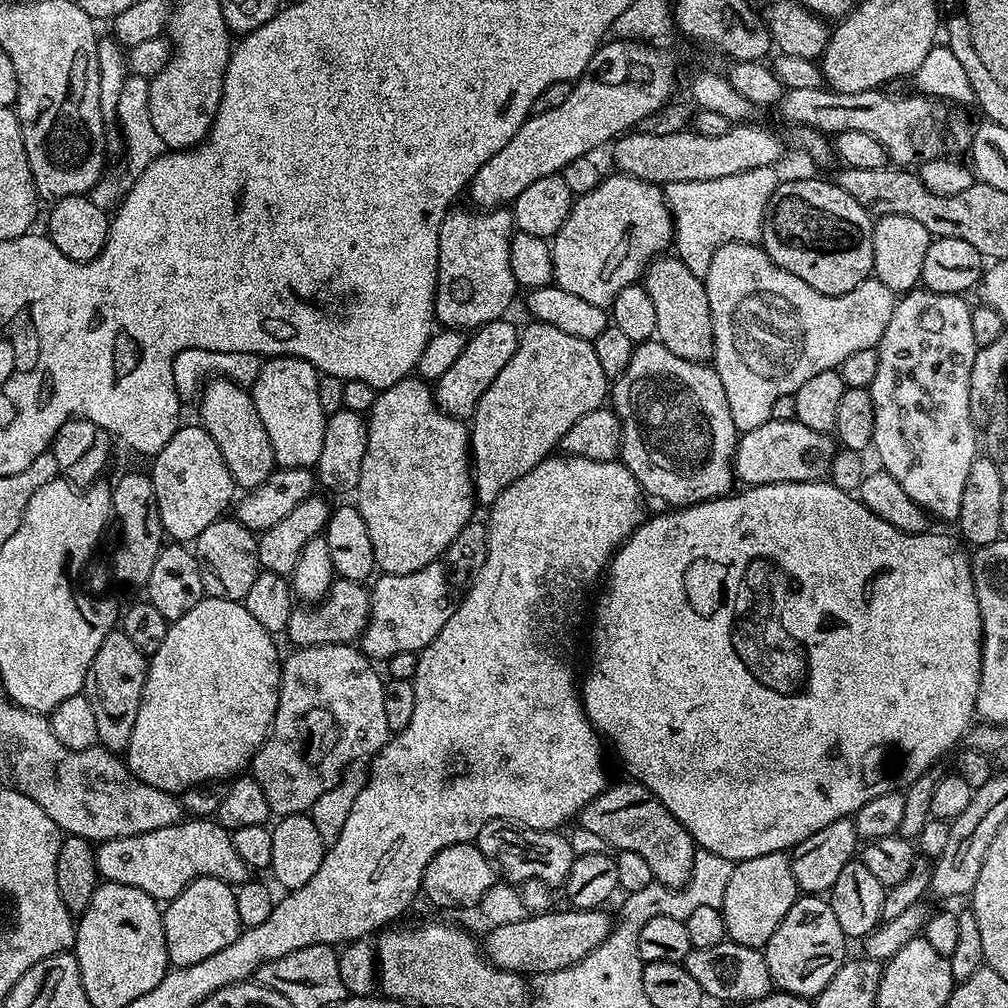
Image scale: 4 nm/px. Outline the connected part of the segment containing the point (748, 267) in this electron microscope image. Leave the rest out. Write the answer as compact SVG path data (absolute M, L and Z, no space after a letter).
M723 244L710 258L710 266L702 277L706 298L710 302L710 318L714 326L714 367L722 378L722 390L726 390L726 402L730 406L730 418L734 418L737 433L743 434L762 426L772 419L774 398L791 396L814 374L822 374L831 368L839 369L850 354L858 350L876 348L886 326L890 326L890 314L894 314L897 297L875 278L863 280L846 294L831 296L806 286L802 278L782 270L756 244Z

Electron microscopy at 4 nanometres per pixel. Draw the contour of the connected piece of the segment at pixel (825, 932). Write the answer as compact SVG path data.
M820 894L797 895L794 906L786 910L786 918L782 918L778 930L770 934L767 944L762 949L773 985L781 992L815 998L824 989L826 982L830 982L830 978L834 978L834 974L838 974L838 970L844 965L844 943L846 937L842 926L838 926L838 918L834 918L831 903Z

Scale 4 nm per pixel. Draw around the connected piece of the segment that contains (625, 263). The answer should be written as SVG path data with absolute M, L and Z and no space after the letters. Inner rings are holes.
M605 175L600 184L590 190L590 194L575 197L566 222L562 222L562 226L550 240L552 278L556 287L570 290L570 294L578 294L578 298L594 302L594 306L602 309L607 309L616 295L626 290L626 286L637 283L643 277L644 269L657 256L667 253L674 244L672 211L668 209L663 187L633 176L615 175Z

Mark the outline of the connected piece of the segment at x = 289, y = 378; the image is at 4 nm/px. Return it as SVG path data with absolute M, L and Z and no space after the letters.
M273 356L265 359L257 380L250 387L252 401L270 434L274 458L281 468L312 468L322 454L324 421L322 402L318 402L320 376L316 367L297 356Z

